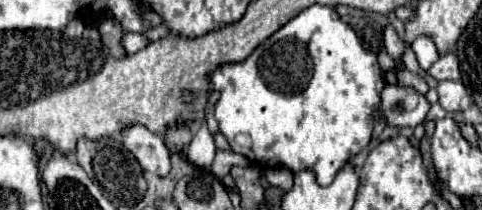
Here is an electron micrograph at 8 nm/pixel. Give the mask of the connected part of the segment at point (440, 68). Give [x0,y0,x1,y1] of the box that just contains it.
[427,54,459,80]

